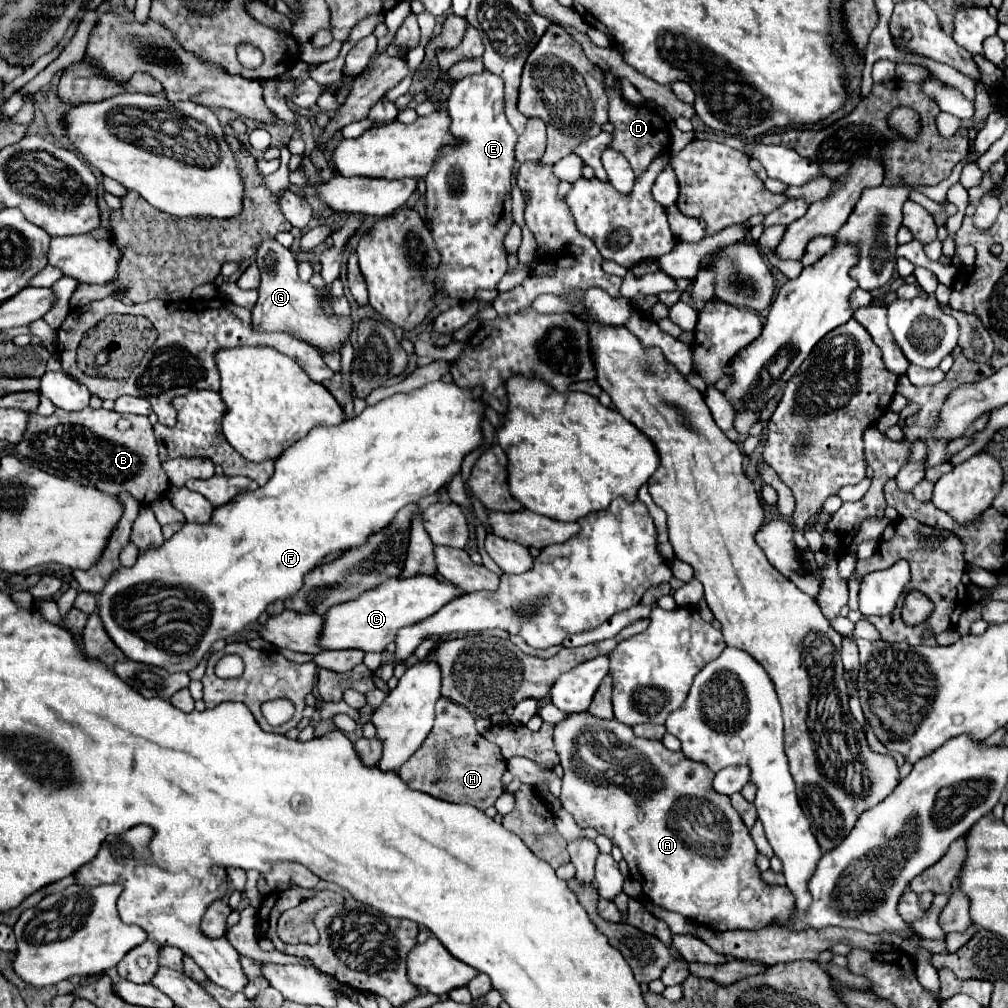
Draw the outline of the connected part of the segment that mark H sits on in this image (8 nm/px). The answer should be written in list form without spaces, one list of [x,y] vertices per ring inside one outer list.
[[[439,698],[435,706],[435,726],[429,734],[429,738],[423,742],[423,746],[399,768],[401,780],[411,788],[419,790],[431,796],[437,796],[439,800],[455,802],[455,804],[473,804],[477,810],[487,810],[489,806],[495,804],[495,800],[503,794],[503,782],[501,776],[507,770],[507,762],[501,756],[501,750],[497,744],[485,740],[477,730],[475,730],[475,718],[465,706],[459,706],[447,698]]]

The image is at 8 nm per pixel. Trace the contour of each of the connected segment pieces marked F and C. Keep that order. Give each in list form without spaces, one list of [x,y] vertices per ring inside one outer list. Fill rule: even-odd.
[[[429,382],[429,384],[425,384],[417,390],[411,390],[407,394],[393,394],[391,398],[385,398],[375,406],[367,406],[359,416],[345,420],[339,426],[317,426],[317,428],[313,428],[303,440],[293,444],[289,450],[285,450],[275,460],[275,474],[271,476],[267,486],[257,488],[255,492],[243,492],[237,498],[233,498],[227,506],[215,508],[213,520],[205,526],[203,524],[185,524],[177,534],[173,534],[171,540],[165,540],[165,544],[161,548],[153,548],[153,550],[139,554],[137,564],[133,568],[121,568],[119,572],[115,572],[113,578],[109,580],[109,584],[105,586],[105,590],[99,594],[99,600],[97,600],[99,602],[99,616],[105,624],[107,634],[127,654],[127,658],[131,658],[135,662],[153,664],[153,666],[165,668],[169,672],[189,672],[189,670],[193,670],[203,660],[203,656],[209,652],[209,648],[215,640],[241,632],[247,624],[257,622],[261,612],[265,612],[265,608],[271,602],[275,602],[279,598],[285,600],[285,598],[293,596],[303,586],[303,576],[307,572],[311,572],[315,568],[315,564],[319,564],[319,560],[323,560],[327,554],[343,550],[343,548],[361,546],[367,540],[367,536],[385,528],[403,506],[407,506],[411,502],[419,502],[423,496],[435,494],[439,488],[447,486],[453,480],[453,476],[457,472],[461,472],[463,458],[483,444],[481,420],[485,418],[485,406],[487,404],[483,402],[481,394],[483,394],[481,388],[467,392],[467,390],[461,390],[457,384]]]
[[[413,576],[413,578],[389,578],[385,580],[381,586],[367,590],[361,598],[355,598],[353,602],[343,602],[337,606],[331,606],[331,610],[323,616],[323,630],[321,630],[321,650],[347,650],[347,648],[357,648],[363,652],[383,652],[393,640],[399,628],[403,626],[411,626],[417,624],[425,618],[429,618],[431,614],[435,614],[441,606],[445,606],[447,602],[451,602],[453,598],[461,596],[461,588],[445,584],[433,576]]]

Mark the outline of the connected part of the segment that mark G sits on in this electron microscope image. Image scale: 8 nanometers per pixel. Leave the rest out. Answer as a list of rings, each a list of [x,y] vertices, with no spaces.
[[[265,240],[257,250],[255,262],[261,270],[261,286],[259,300],[251,310],[253,326],[263,332],[293,334],[293,338],[311,344],[319,352],[339,352],[343,342],[347,342],[351,336],[353,320],[335,314],[333,316],[325,314],[319,290],[299,278],[297,260],[293,258],[293,254],[287,248],[283,248],[277,240]]]

